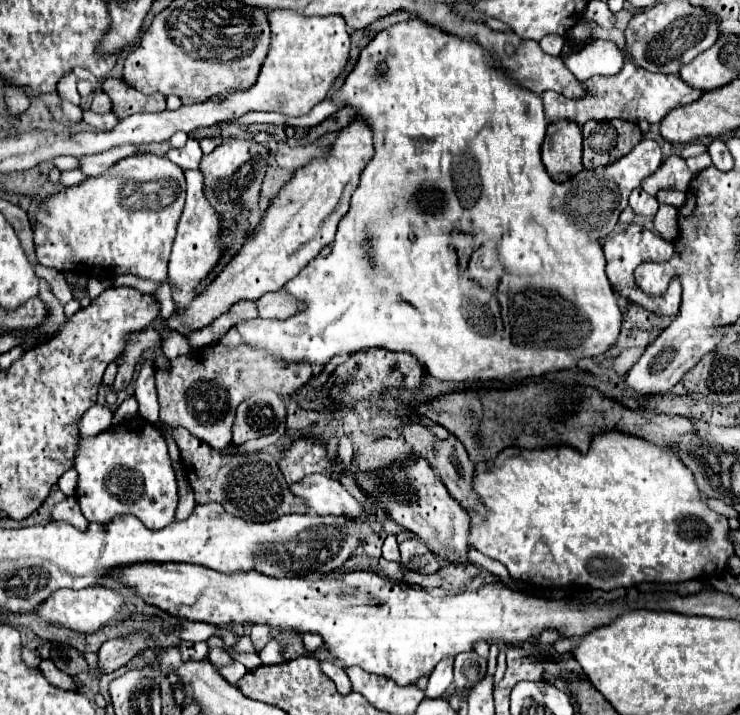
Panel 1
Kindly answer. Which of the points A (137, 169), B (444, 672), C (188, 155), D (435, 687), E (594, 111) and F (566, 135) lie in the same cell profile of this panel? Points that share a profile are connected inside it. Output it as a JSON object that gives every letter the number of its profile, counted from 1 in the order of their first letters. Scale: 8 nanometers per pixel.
{"A":1,"B":2,"C":3,"D":2,"E":4,"F":5}

